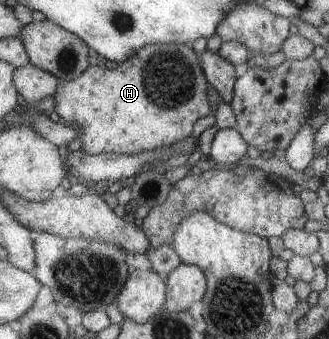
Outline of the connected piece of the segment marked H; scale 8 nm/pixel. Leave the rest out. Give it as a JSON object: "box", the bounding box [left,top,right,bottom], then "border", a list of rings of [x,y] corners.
{"box":[52,44,212,155],"border":[[[150,44],[110,68],[90,65],[76,79],[58,80],[57,93],[52,95],[55,103],[53,111],[64,121],[82,127],[84,141],[80,149],[89,154],[110,152],[132,155],[141,150],[169,146],[190,136],[194,121],[210,115],[212,111],[206,99],[208,83],[202,75],[202,68],[198,55],[190,49],[190,45]]]}

